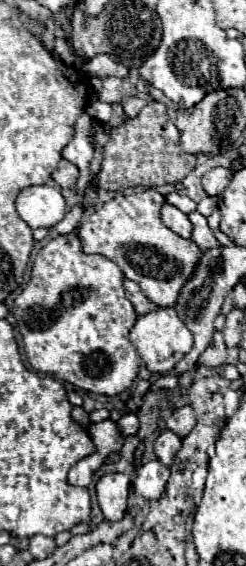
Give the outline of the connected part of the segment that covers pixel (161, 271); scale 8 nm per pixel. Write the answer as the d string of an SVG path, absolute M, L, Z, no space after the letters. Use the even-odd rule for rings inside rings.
M156 190L128 196L118 192L100 210L82 222L78 236L86 254L102 254L110 258L114 264L118 264L122 274L134 280L156 306L166 308L174 306L176 296L184 282L192 276L202 250L192 240L180 238L162 224L160 206L164 202L164 196Z

